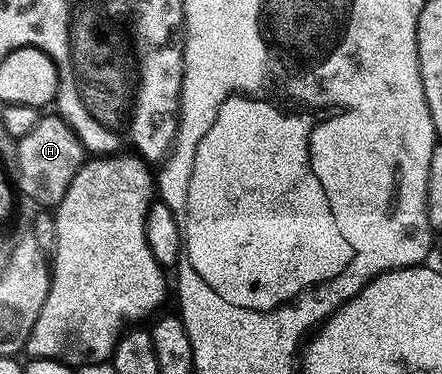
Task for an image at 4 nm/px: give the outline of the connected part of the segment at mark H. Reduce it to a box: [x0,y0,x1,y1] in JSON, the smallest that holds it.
[16,116,88,211]

